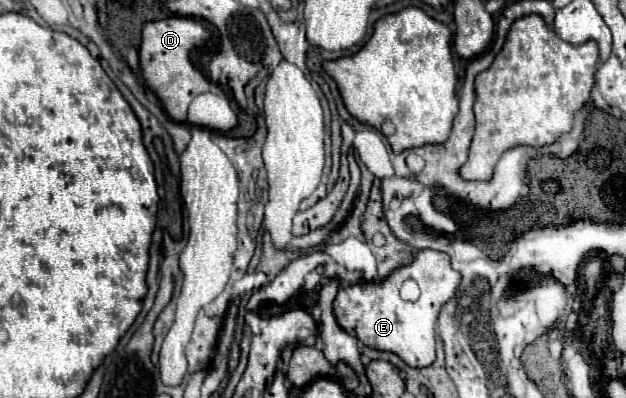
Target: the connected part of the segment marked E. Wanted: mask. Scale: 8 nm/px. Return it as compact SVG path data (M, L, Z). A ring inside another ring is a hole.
M418 250L414 260L396 268L380 282L358 282L338 290L334 300L334 316L342 330L354 334L362 344L398 354L414 368L430 366L434 362L434 322L440 308L454 296L460 284L460 274L452 270L450 256L436 250ZM406 280L416 280L420 298L416 302L402 300L400 286Z

